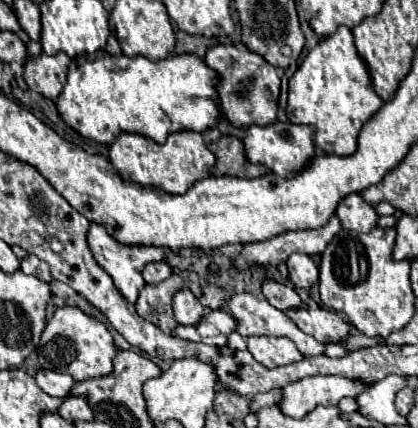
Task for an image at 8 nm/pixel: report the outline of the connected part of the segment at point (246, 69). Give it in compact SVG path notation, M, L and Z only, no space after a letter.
M214 45L206 51L204 61L218 73L216 91L220 109L230 125L246 129L250 125L270 125L270 121L276 121L280 77L276 75L276 69L264 61L264 57L236 45Z

